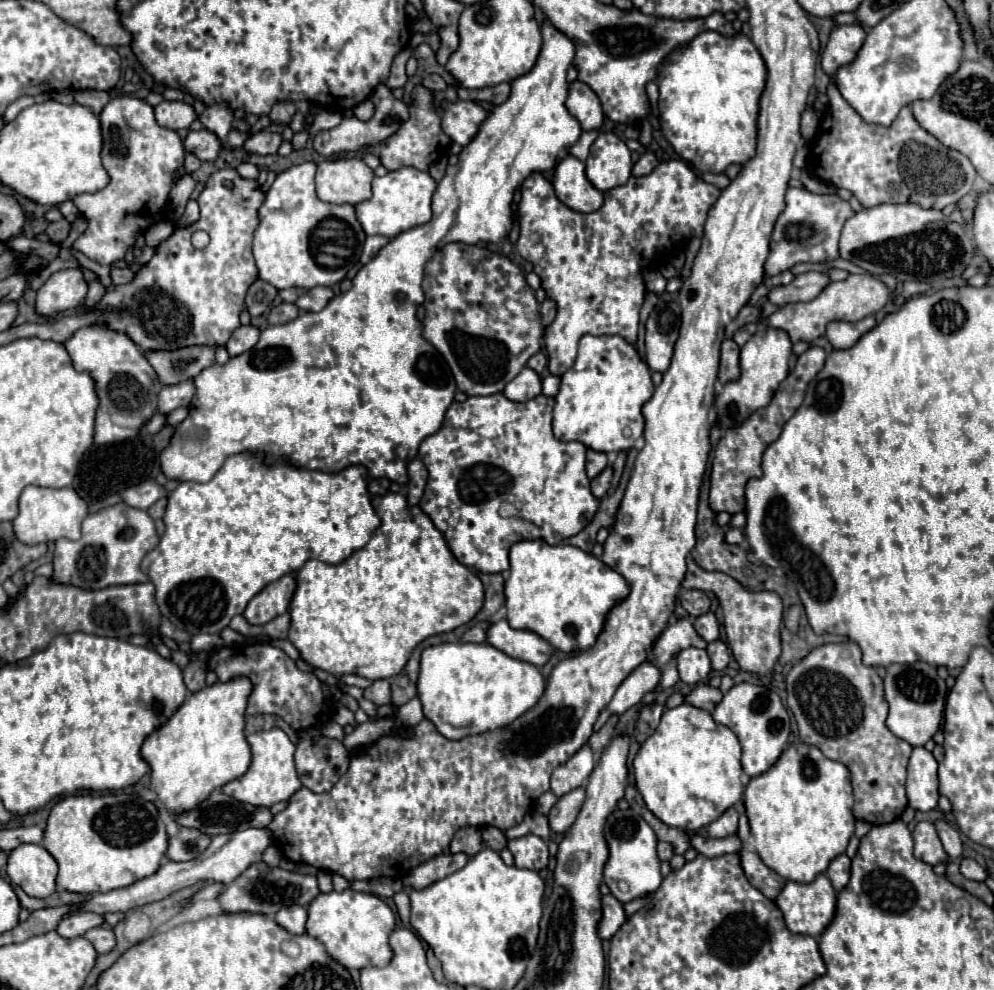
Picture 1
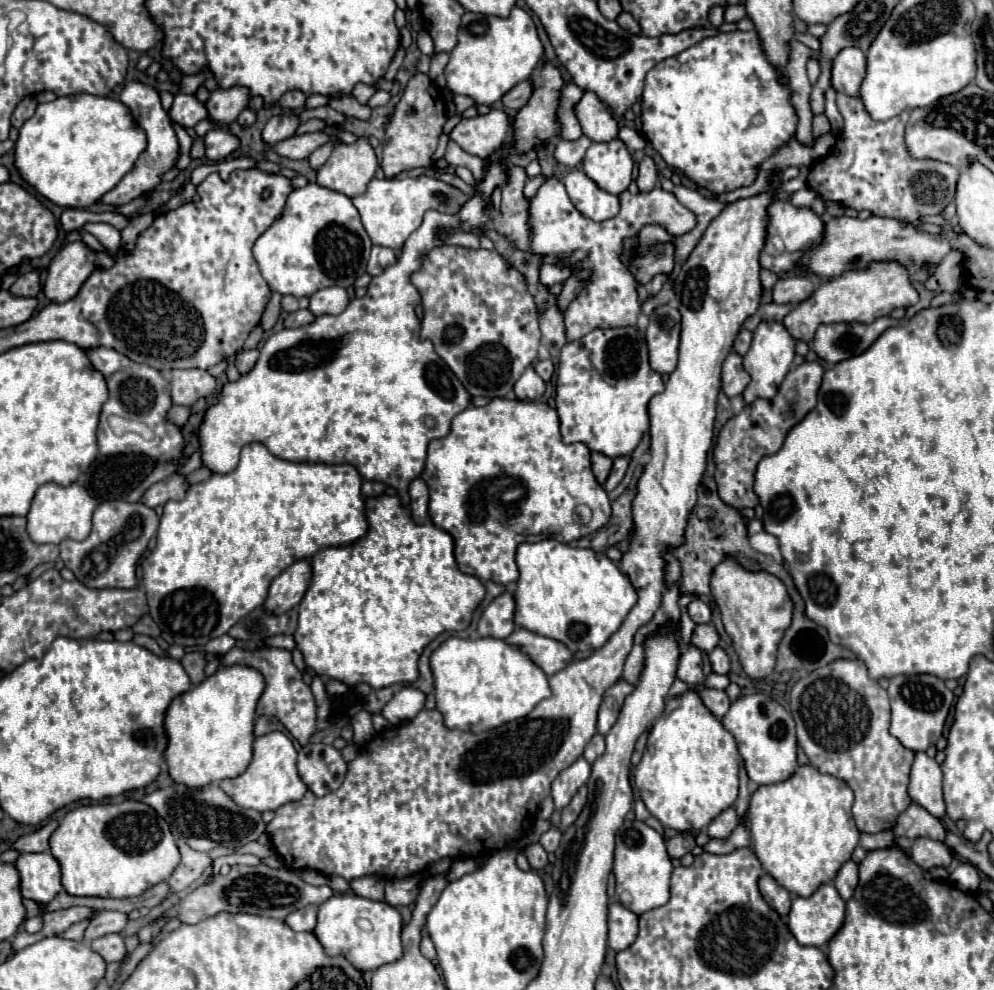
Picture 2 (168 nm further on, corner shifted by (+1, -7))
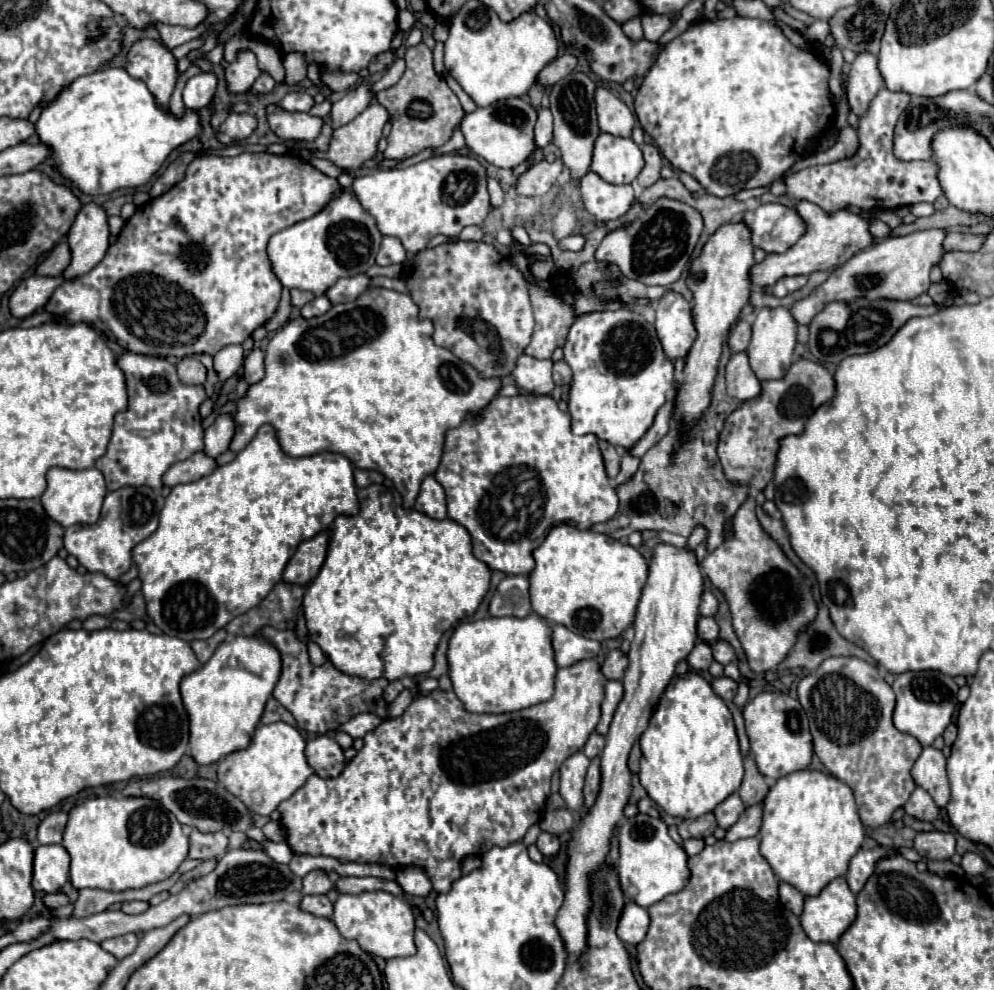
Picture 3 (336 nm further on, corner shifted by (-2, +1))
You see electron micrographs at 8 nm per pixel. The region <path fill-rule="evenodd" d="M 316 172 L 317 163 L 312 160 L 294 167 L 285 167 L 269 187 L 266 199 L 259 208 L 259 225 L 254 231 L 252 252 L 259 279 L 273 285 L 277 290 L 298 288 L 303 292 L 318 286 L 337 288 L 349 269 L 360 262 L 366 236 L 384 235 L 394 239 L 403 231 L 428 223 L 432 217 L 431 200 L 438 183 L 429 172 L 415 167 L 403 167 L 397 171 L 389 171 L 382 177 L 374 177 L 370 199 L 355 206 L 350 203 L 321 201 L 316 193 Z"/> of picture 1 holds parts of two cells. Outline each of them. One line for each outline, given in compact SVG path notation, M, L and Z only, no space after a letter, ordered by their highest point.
M312 160L294 167L285 167L269 187L266 199L259 208L259 225L254 231L252 252L259 279L277 290L298 288L303 292L318 286L337 288L349 269L360 262L366 234L356 217L355 206L321 201L316 193L316 172L317 163Z
M403 167L382 177L374 177L370 199L355 205L356 217L366 236L384 235L394 239L403 231L428 223L432 217L431 200L437 184L429 172L415 167Z

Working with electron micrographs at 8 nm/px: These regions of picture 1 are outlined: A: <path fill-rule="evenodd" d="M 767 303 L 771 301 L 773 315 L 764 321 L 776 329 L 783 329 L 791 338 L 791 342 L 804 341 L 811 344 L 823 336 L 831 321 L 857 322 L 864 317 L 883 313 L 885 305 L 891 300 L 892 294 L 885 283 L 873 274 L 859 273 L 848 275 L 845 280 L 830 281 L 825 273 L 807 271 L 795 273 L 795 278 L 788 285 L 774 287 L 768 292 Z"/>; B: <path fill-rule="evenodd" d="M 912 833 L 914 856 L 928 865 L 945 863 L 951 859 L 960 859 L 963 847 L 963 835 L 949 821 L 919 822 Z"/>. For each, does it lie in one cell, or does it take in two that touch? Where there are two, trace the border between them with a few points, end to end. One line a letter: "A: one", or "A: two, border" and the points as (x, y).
A: two, border (830, 281), (810, 300), (788, 302), (775, 308)
B: two, border (935, 824), (934, 827), (938, 838), (950, 859)

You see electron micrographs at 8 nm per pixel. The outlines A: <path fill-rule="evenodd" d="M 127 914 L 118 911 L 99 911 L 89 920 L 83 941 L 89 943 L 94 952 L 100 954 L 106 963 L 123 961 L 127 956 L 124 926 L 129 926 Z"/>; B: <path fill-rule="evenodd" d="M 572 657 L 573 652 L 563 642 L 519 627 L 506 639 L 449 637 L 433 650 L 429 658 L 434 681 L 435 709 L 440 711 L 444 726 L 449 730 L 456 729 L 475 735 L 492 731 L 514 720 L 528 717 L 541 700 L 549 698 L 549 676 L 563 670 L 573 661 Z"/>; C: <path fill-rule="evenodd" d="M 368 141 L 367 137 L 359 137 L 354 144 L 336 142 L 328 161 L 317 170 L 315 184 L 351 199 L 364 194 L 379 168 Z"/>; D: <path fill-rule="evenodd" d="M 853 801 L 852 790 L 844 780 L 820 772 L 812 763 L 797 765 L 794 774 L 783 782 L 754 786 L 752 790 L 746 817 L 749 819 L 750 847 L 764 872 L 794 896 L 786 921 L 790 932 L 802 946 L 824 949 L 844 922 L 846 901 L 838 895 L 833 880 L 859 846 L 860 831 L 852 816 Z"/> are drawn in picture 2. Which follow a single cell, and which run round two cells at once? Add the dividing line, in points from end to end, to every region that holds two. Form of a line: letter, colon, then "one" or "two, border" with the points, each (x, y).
A: two, border (121, 933), (106, 933), (88, 942)
B: two, border (505, 639), (506, 642), (515, 645), (525, 653), (548, 677)
C: one
D: two, border (832, 883), (822, 883), (806, 897), (801, 895), (794, 896)

